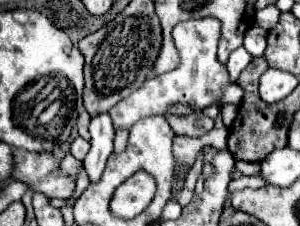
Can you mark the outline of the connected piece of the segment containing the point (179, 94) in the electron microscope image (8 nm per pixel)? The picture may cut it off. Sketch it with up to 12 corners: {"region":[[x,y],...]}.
{"region":[[219,20],[173,28],[179,66],[109,110],[115,128],[181,102],[241,103],[217,60]]}

